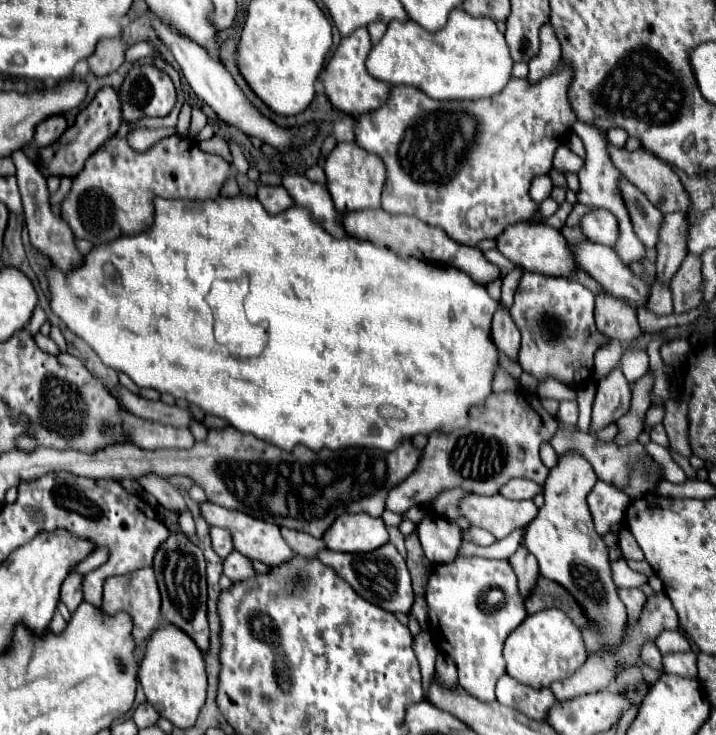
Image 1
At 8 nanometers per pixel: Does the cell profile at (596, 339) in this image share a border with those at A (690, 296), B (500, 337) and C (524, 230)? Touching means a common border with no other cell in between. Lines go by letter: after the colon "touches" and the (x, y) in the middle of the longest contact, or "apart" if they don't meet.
A: apart
B: touches (518, 331)
C: touches (546, 274)

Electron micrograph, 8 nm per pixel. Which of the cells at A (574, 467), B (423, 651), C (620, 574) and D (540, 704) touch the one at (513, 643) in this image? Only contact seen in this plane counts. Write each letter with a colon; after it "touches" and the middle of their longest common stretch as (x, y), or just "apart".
A: touches (584, 642)
B: apart
C: apart
D: touches (526, 684)

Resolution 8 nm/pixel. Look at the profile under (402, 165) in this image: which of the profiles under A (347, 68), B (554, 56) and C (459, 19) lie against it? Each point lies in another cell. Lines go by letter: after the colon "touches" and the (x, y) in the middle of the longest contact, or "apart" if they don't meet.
A: touches (377, 107)
B: touches (547, 75)
C: touches (450, 99)

